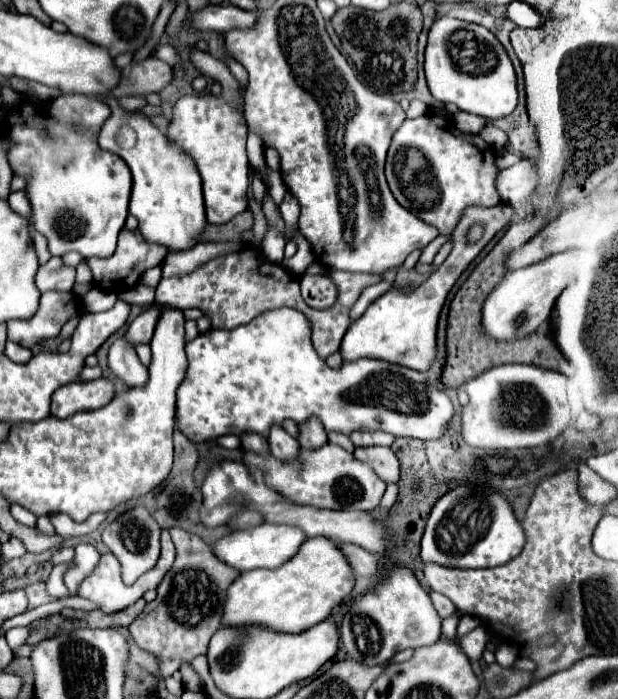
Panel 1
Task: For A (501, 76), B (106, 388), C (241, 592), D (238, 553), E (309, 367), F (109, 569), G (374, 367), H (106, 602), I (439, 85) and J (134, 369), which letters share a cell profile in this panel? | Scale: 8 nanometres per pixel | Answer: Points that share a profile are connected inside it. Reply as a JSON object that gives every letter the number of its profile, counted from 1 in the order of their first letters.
{"A":1,"B":2,"C":3,"D":4,"E":5,"F":6,"G":5,"H":6,"I":1,"J":7}

